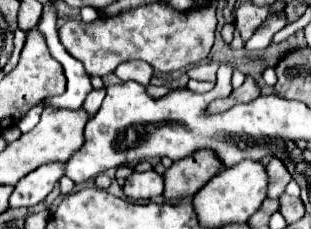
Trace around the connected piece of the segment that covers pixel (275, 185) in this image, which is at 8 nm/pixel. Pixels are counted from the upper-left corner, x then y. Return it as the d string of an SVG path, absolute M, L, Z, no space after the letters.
M272 158L268 162L268 198L280 198L286 184L292 180L290 172L286 170L286 166L278 160L278 158Z

